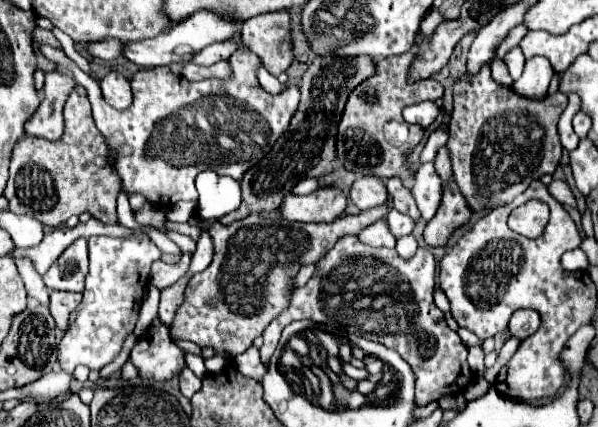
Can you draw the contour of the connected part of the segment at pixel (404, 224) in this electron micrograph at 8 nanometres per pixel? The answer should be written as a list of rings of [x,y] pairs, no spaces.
[[[393,209],[393,211],[389,213],[387,221],[389,221],[389,227],[391,227],[391,231],[393,231],[393,235],[395,235],[395,237],[409,235],[409,233],[413,231],[413,227],[415,227],[415,221],[413,221],[411,217],[407,217],[407,215],[399,213],[397,209]]]

